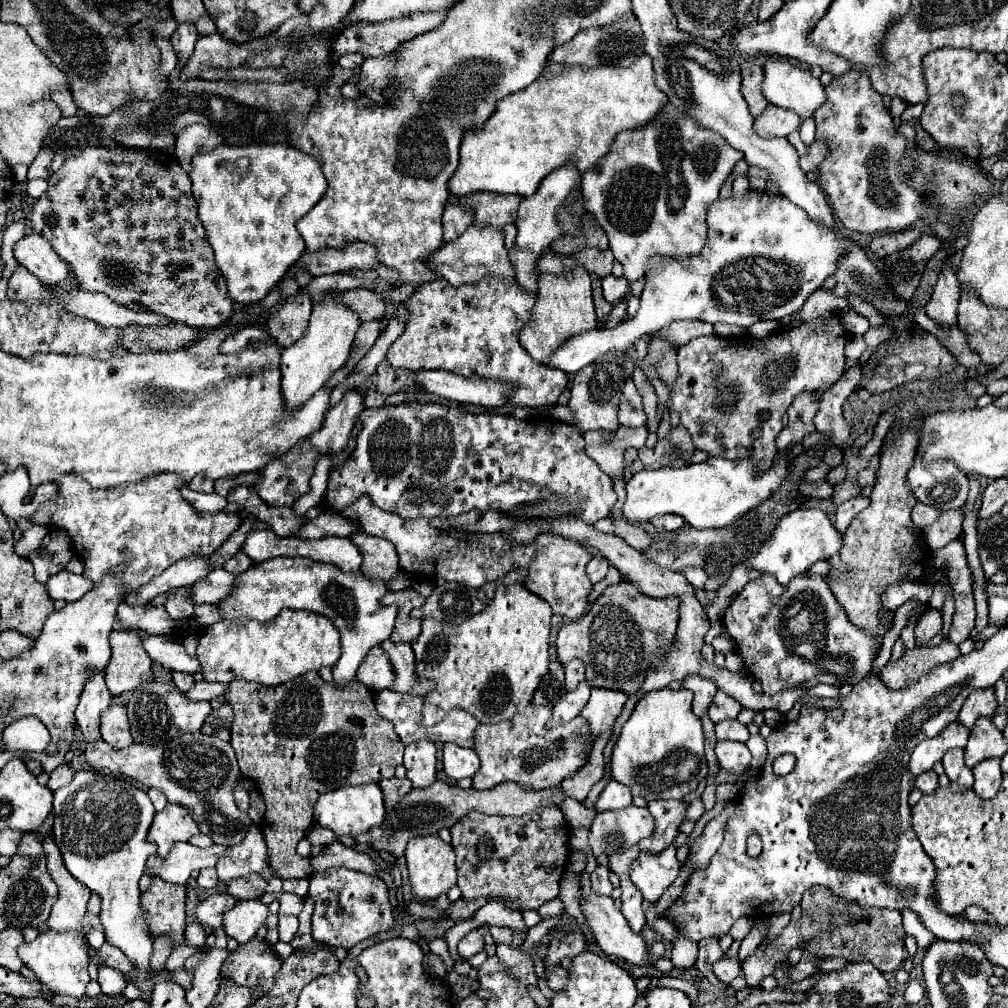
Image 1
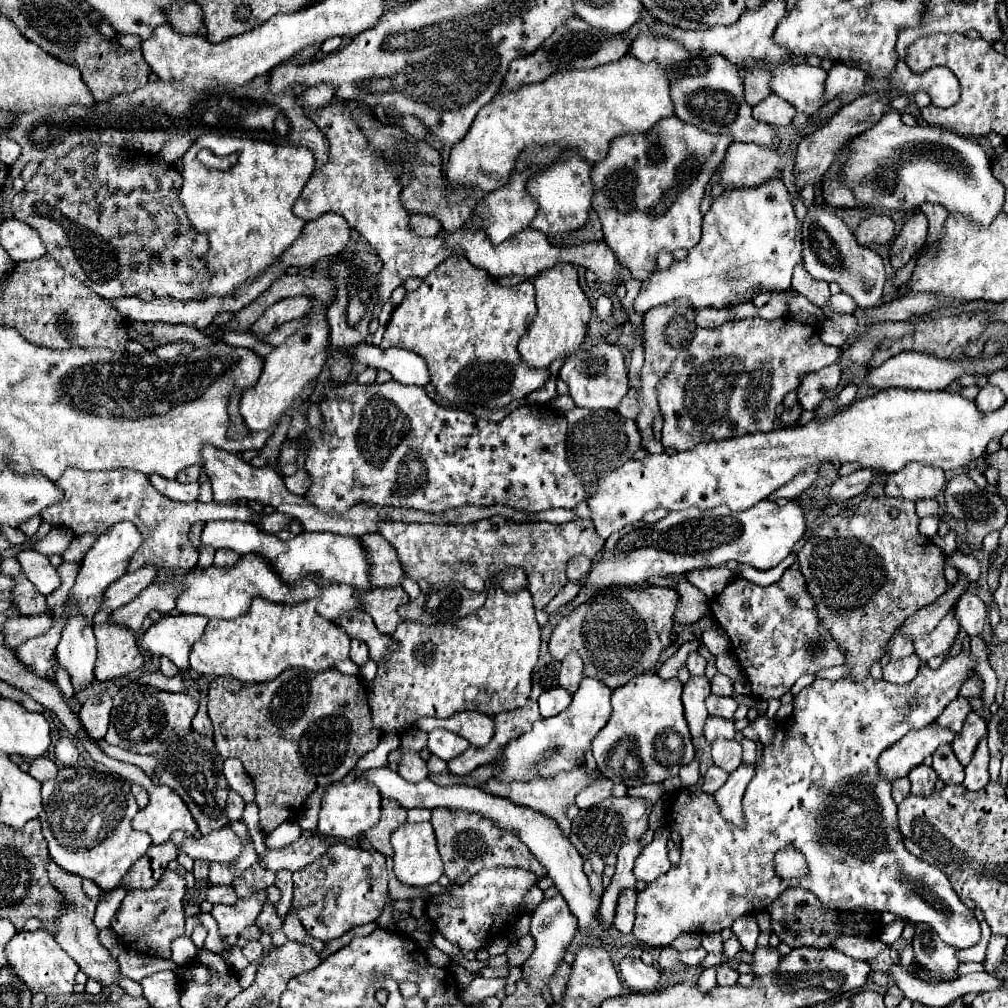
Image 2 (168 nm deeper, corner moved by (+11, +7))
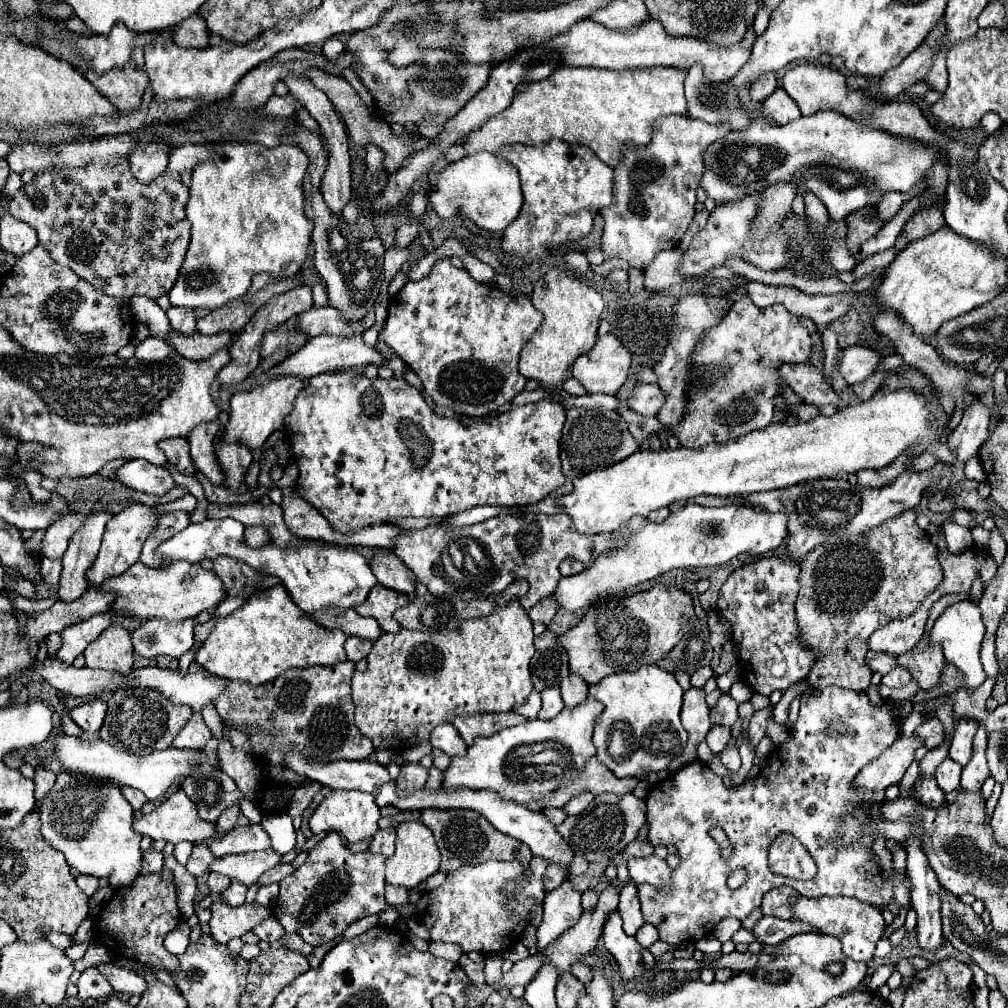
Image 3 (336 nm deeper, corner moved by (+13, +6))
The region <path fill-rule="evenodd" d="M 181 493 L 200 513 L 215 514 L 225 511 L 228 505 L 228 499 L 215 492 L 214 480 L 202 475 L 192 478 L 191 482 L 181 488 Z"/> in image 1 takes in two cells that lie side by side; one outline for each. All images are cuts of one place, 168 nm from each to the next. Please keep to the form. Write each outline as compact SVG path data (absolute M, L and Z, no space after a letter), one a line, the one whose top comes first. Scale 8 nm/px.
M197 475L195 478L192 478L192 481L186 484L195 492L204 492L204 493L214 493L214 480L207 478L202 475Z
M186 484L181 488L182 497L188 500L192 507L200 513L215 514L216 512L225 511L228 505L228 499L220 494L195 492Z

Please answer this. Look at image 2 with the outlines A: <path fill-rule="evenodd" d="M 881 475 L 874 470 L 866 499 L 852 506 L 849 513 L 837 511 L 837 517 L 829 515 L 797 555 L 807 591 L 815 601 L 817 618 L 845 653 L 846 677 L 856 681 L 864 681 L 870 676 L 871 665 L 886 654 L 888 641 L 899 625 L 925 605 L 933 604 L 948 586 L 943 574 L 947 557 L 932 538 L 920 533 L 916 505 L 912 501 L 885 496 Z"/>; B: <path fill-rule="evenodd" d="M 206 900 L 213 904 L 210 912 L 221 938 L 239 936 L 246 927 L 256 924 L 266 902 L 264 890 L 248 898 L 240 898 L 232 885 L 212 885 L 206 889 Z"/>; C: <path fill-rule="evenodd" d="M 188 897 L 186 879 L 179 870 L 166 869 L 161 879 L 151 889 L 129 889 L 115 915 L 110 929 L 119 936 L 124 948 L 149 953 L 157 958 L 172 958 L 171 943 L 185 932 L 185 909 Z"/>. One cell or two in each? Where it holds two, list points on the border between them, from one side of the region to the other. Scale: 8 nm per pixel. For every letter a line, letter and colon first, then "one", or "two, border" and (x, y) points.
A: one
B: two, border (239, 897), (233, 904), (216, 903), (213, 905)
C: one

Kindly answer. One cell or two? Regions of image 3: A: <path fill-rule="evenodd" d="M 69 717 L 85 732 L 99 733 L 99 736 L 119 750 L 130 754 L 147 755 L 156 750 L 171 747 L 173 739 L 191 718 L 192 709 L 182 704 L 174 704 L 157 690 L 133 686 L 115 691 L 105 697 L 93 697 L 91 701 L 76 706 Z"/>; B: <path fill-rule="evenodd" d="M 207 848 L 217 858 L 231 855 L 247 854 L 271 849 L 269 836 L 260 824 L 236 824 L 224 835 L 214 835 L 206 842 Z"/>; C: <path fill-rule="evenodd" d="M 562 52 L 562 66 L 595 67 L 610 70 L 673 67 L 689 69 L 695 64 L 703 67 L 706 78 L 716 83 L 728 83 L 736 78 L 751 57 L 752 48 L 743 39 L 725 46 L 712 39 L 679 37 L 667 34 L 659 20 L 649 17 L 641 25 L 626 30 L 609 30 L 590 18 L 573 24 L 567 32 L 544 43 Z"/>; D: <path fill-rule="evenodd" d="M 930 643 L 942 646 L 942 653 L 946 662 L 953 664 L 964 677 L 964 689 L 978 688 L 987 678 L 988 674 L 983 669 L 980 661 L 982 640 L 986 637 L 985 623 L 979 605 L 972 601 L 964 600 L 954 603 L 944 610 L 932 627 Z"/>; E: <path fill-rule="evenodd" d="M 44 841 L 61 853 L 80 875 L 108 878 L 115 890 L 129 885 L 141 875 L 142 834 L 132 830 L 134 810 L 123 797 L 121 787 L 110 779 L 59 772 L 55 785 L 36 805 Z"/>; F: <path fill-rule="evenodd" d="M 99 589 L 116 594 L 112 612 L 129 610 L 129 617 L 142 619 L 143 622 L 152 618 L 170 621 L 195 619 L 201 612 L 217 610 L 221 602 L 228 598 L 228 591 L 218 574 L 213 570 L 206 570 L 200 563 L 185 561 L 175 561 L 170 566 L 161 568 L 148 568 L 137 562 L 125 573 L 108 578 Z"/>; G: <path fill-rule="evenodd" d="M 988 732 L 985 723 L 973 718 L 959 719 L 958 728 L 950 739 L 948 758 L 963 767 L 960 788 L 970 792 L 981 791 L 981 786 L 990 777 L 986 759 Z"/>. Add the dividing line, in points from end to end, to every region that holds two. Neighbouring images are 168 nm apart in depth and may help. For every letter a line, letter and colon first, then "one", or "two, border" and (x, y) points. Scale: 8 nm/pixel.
A: two, border (107, 698), (107, 709), (99, 732)
B: one
C: one
D: one
E: one
F: one
G: two, border (978, 722), (977, 729), (972, 738), (971, 757), (963, 767)

